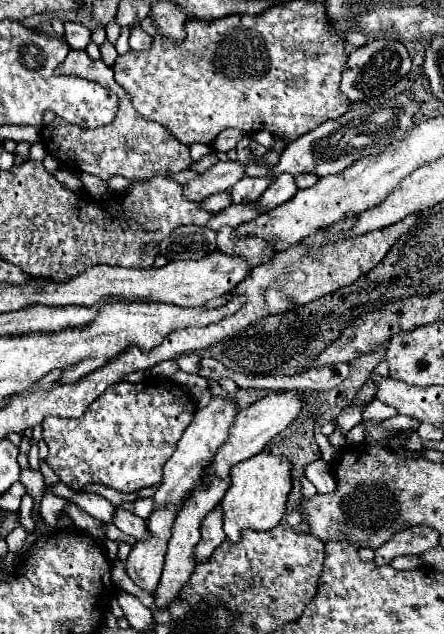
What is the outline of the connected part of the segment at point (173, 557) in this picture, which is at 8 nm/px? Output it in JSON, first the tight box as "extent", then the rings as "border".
{"extent":[154,477,228,611],"border":[[[214,477],[214,479],[210,481],[210,485],[200,485],[200,487],[196,487],[194,493],[192,493],[192,497],[184,501],[184,505],[182,505],[182,509],[180,509],[180,513],[178,513],[178,517],[176,517],[176,523],[174,523],[174,527],[172,527],[172,539],[170,539],[170,543],[168,543],[168,553],[166,553],[164,571],[162,571],[160,583],[158,583],[156,591],[154,591],[156,607],[158,607],[160,611],[168,609],[168,603],[180,593],[182,585],[190,579],[190,575],[192,575],[192,571],[194,571],[194,565],[196,565],[196,563],[194,563],[194,547],[196,547],[198,541],[200,541],[200,523],[202,523],[202,519],[206,517],[206,513],[208,513],[210,509],[214,509],[214,507],[222,501],[226,489],[228,489],[228,481],[222,481],[222,479],[216,479],[216,477]]]}

